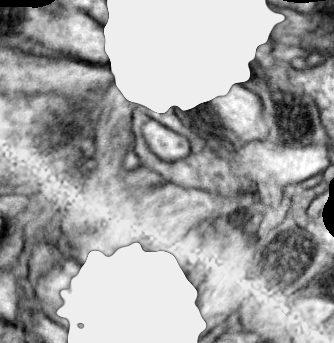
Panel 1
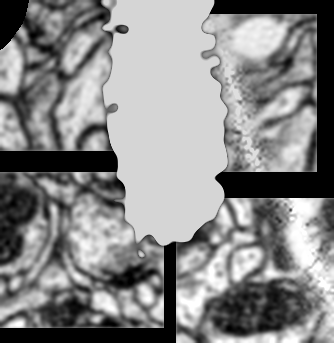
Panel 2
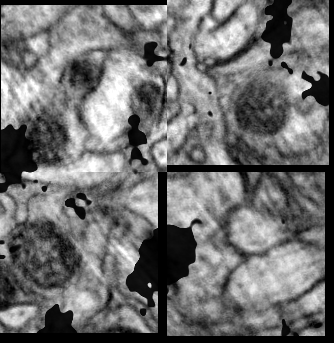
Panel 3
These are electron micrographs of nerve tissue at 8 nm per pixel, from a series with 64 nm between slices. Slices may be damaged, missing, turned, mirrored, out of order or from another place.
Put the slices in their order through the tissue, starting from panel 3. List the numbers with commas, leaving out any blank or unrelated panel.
3, 1, 2

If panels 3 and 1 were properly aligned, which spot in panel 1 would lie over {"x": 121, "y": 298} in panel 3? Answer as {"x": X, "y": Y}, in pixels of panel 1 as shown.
{"x": 227, "y": 325}

